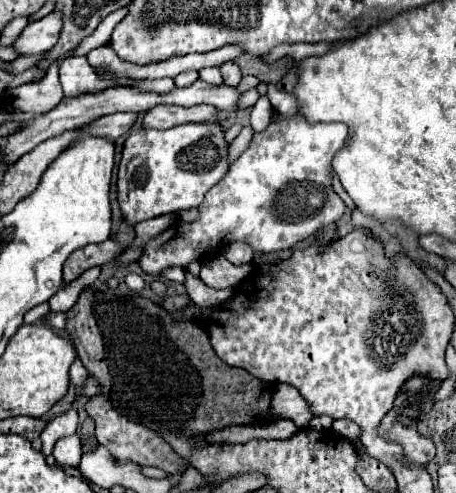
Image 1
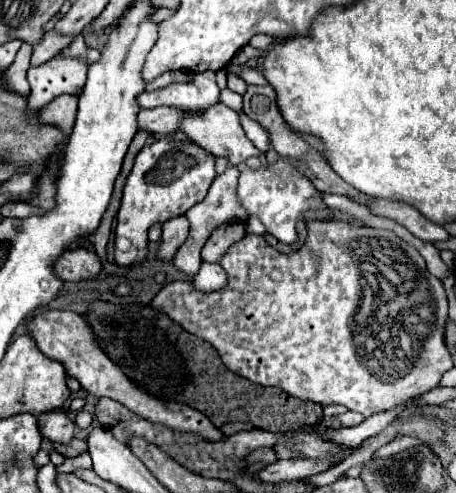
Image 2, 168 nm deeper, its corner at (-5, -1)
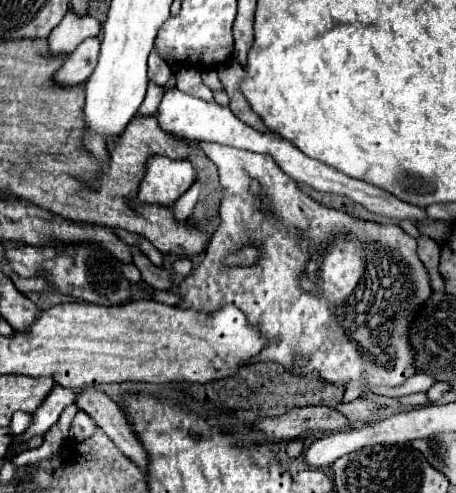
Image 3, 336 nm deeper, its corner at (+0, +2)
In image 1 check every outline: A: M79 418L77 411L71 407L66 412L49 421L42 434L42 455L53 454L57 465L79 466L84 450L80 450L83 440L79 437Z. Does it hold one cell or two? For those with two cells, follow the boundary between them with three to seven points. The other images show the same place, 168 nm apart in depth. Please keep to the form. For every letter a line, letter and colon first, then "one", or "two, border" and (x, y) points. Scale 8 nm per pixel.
A: two, border (77, 433), (61, 437), (53, 445), (52, 453)

